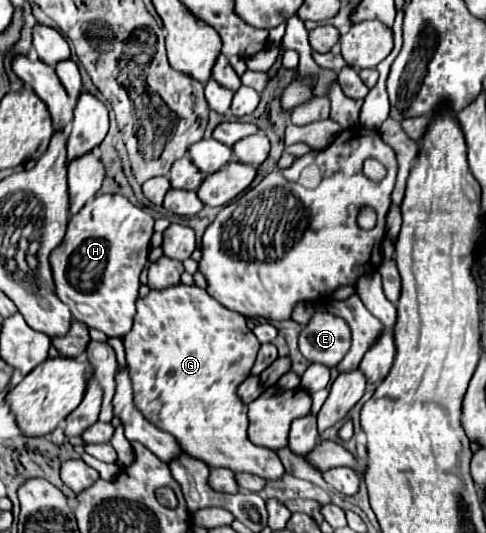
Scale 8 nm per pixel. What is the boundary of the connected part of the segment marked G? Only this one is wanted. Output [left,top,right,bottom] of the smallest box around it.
[124,284,284,480]

